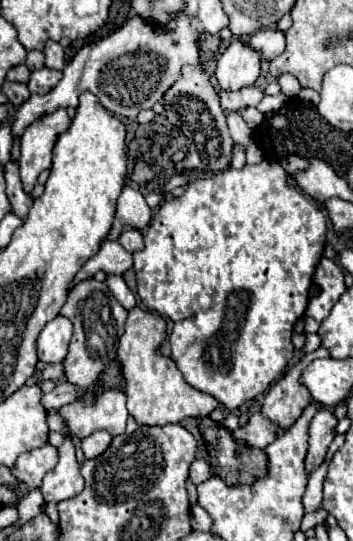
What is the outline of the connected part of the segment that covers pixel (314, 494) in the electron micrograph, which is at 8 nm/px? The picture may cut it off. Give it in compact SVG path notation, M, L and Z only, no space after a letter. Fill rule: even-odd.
M324 461L310 477L308 477L308 487L306 493L302 497L302 505L306 513L312 513L320 507L322 503L322 481L326 477L326 469L328 469L328 461Z

